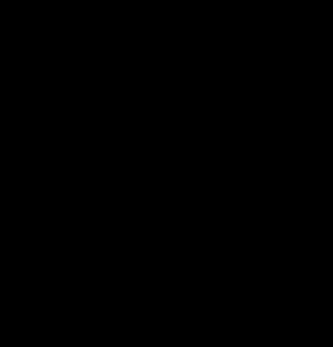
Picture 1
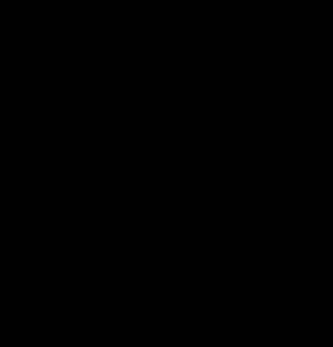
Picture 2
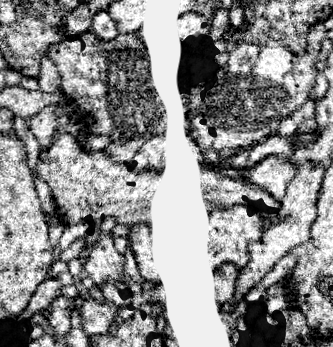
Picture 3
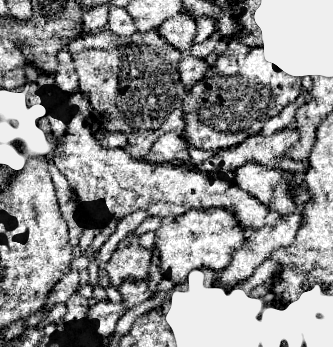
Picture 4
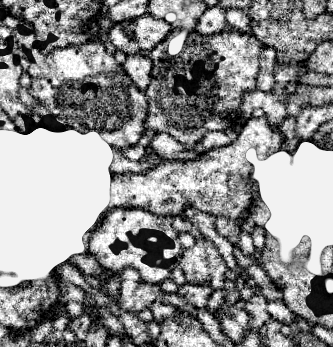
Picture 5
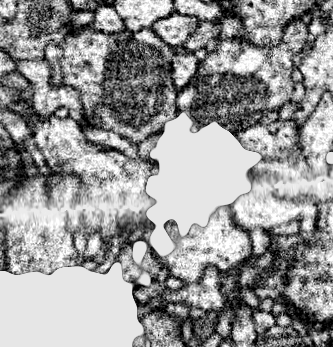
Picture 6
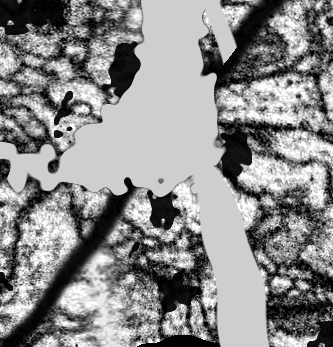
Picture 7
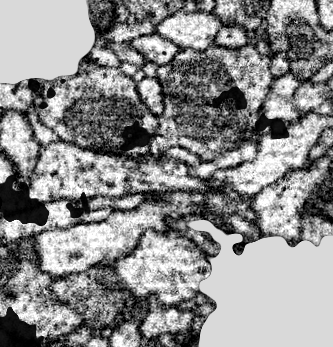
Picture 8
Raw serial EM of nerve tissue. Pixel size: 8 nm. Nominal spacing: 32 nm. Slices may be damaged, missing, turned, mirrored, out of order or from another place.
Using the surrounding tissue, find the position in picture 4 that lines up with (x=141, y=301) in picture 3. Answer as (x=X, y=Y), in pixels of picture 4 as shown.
(x=158, y=298)

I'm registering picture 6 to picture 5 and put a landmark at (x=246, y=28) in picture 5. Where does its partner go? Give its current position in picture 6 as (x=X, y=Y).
(x=74, y=28)

